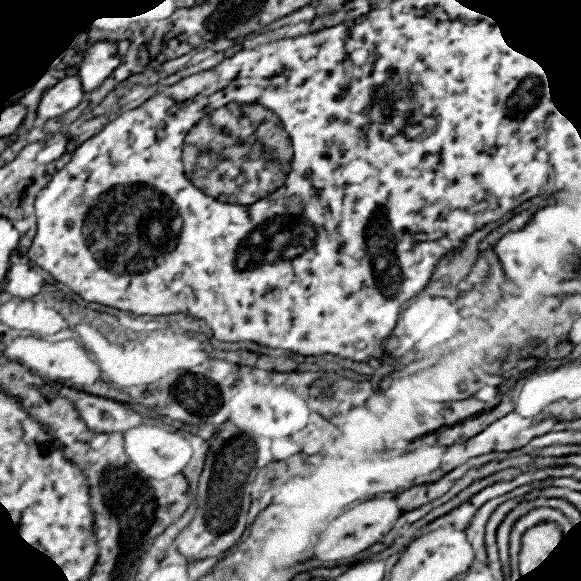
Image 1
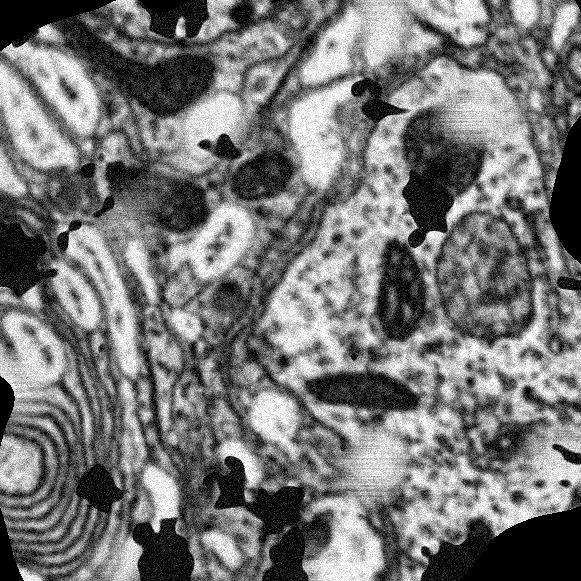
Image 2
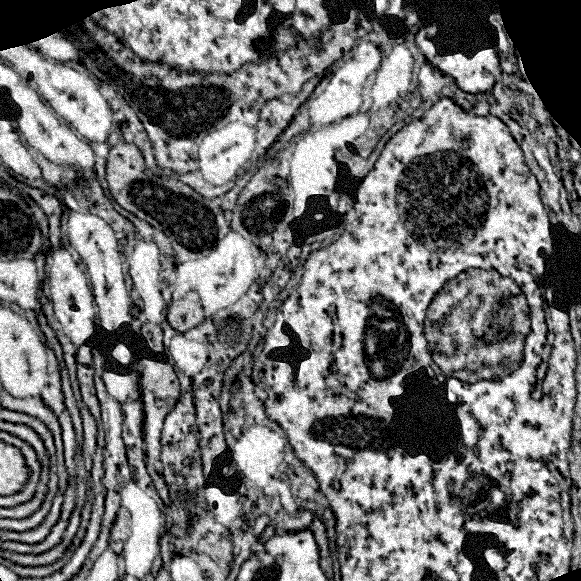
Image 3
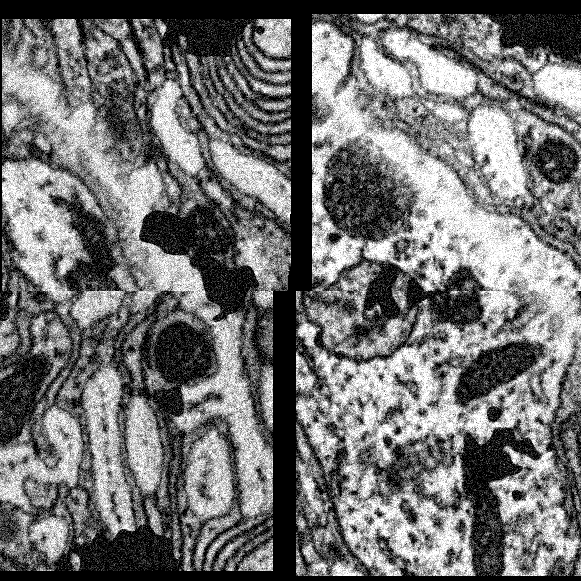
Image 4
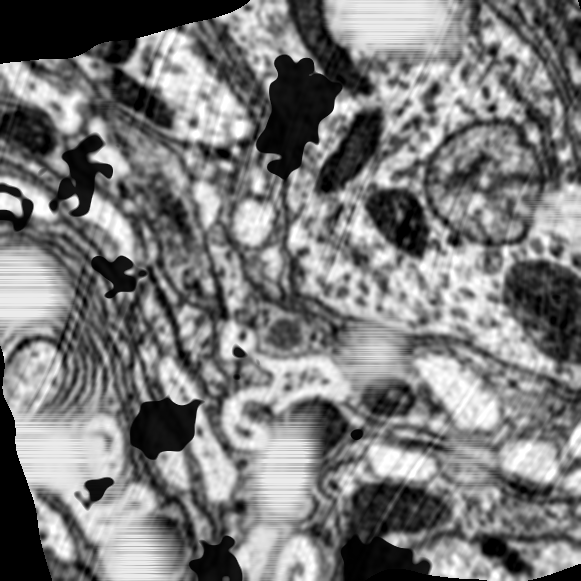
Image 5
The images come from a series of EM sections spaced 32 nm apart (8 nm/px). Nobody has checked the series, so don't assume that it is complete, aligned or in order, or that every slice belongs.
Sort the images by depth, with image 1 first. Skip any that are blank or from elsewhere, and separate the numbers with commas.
1, 2, 3, 4, 5

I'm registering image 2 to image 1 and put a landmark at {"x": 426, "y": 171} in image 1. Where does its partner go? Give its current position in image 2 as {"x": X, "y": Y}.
{"x": 437, "y": 450}

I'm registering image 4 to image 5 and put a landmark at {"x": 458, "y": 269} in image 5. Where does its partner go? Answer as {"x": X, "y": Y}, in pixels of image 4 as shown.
{"x": 433, "y": 250}

